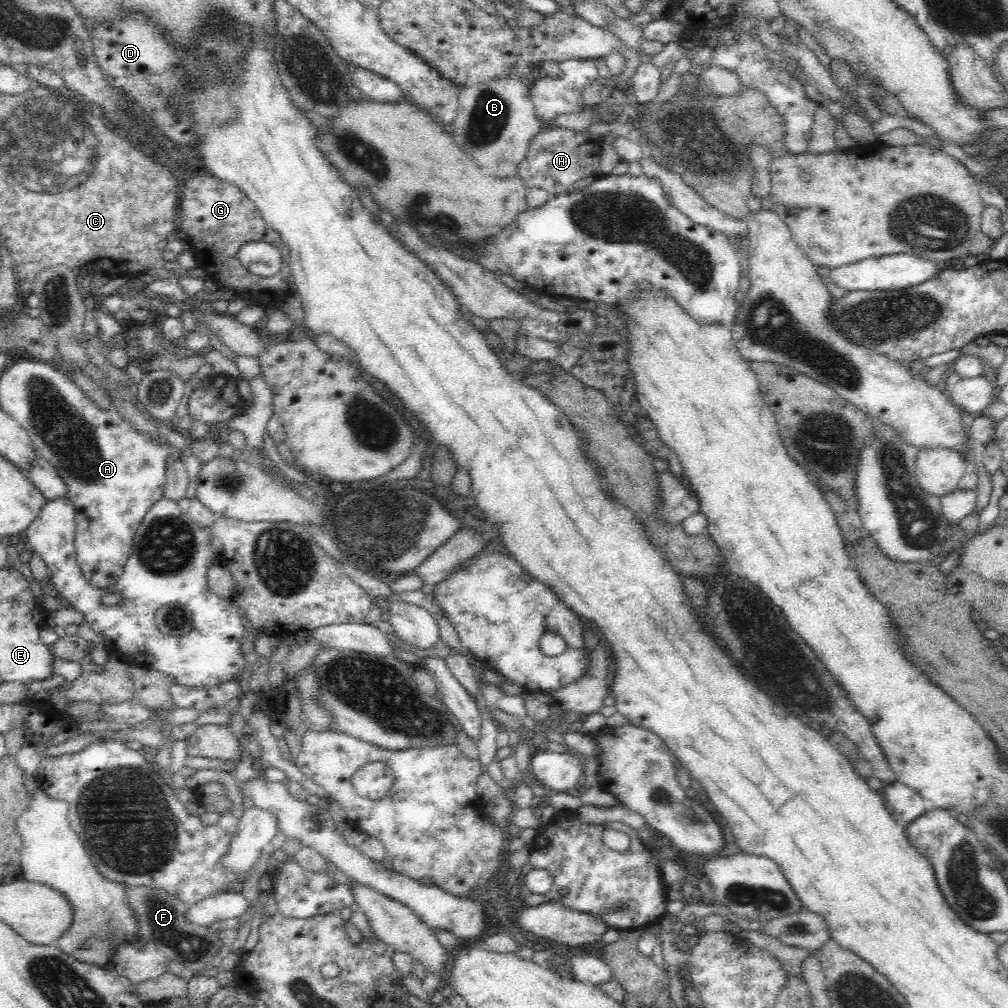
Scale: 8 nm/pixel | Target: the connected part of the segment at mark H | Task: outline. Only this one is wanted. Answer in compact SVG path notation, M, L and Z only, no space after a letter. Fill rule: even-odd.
M550 128L550 130L541 131L530 142L530 147L526 157L518 164L517 176L527 188L542 189L550 196L558 195L573 188L573 185L586 177L600 175L600 152L601 136L590 137L588 132L574 132L566 128Z

